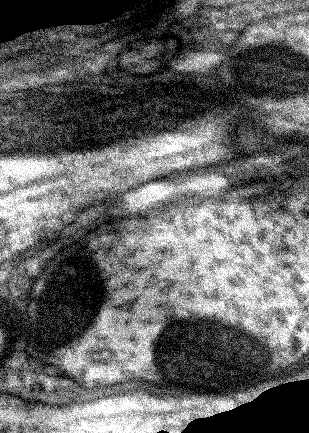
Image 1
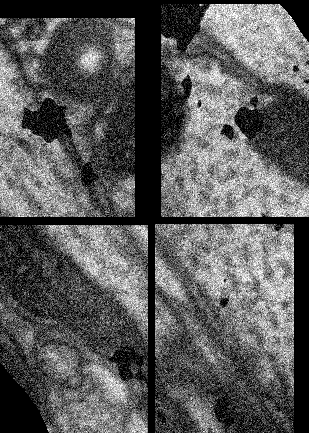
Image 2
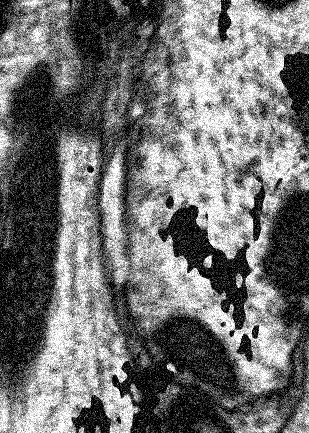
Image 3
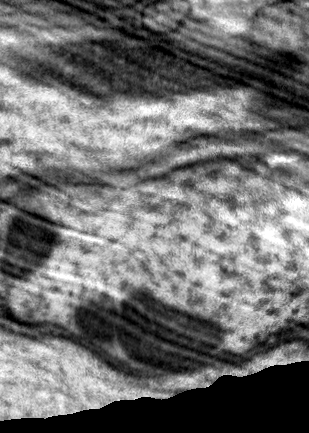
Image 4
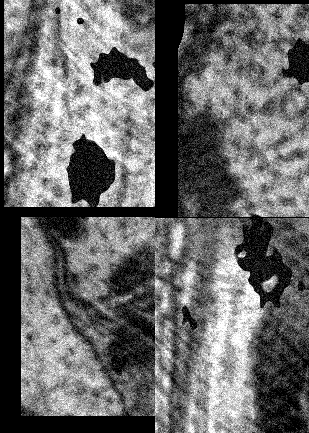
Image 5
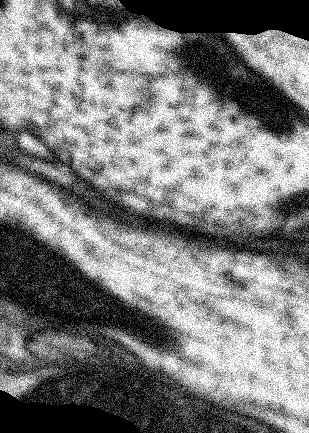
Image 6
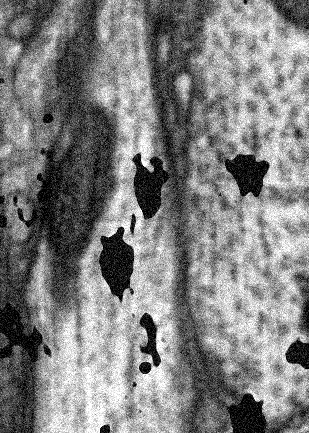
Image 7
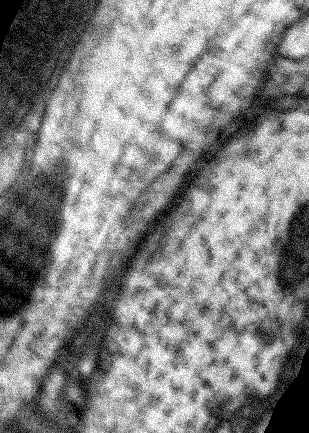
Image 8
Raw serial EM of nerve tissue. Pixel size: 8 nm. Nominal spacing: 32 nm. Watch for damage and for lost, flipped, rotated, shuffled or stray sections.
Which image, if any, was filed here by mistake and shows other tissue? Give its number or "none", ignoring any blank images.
none

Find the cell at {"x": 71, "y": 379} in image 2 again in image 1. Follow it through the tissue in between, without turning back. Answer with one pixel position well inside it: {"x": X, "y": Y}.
{"x": 148, "y": 56}

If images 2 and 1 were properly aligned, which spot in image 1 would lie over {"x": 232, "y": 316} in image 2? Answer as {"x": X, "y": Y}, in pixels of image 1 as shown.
{"x": 274, "y": 210}

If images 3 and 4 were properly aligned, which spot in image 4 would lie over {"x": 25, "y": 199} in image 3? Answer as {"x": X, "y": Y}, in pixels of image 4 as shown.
{"x": 172, "y": 58}

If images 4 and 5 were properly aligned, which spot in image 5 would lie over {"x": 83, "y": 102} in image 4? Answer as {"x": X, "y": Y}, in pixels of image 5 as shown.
{"x": 109, "y": 7}

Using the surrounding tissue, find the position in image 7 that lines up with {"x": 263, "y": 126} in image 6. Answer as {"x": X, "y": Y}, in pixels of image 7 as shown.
{"x": 306, "y": 304}

